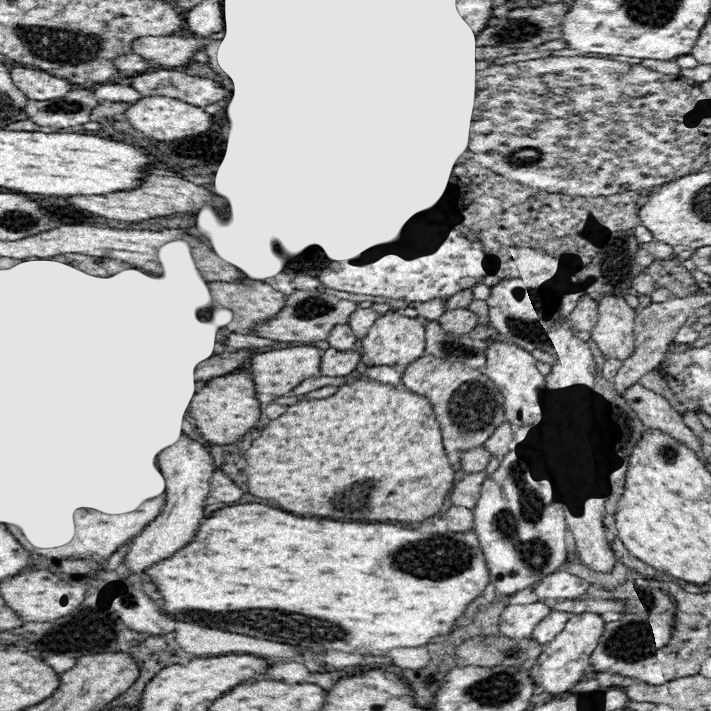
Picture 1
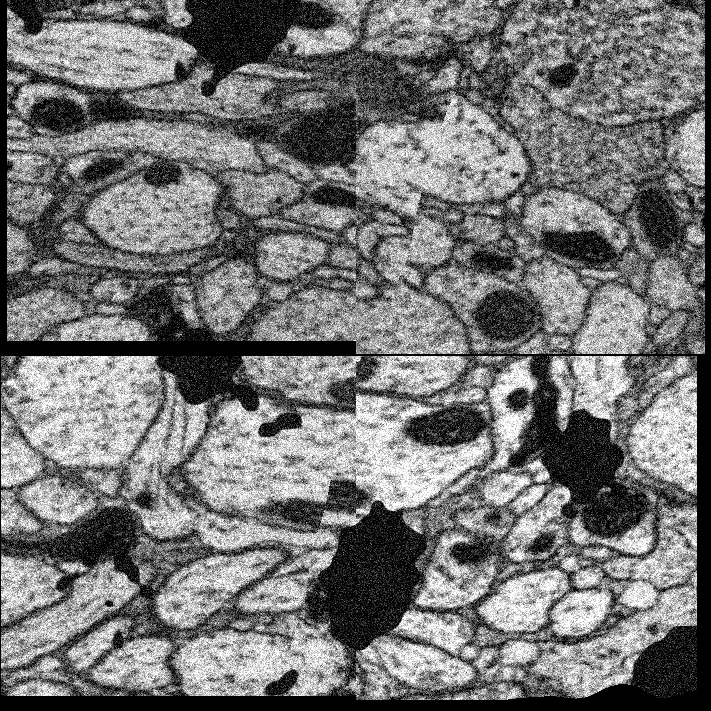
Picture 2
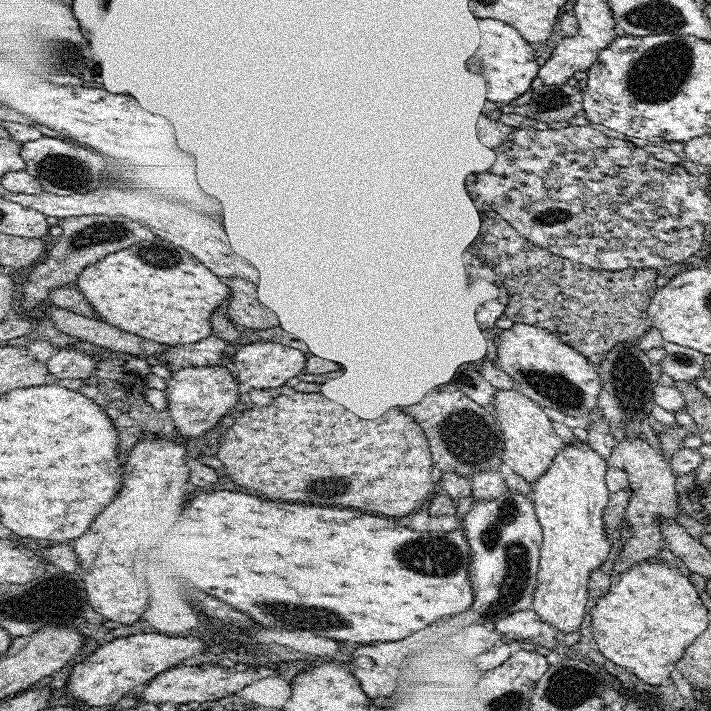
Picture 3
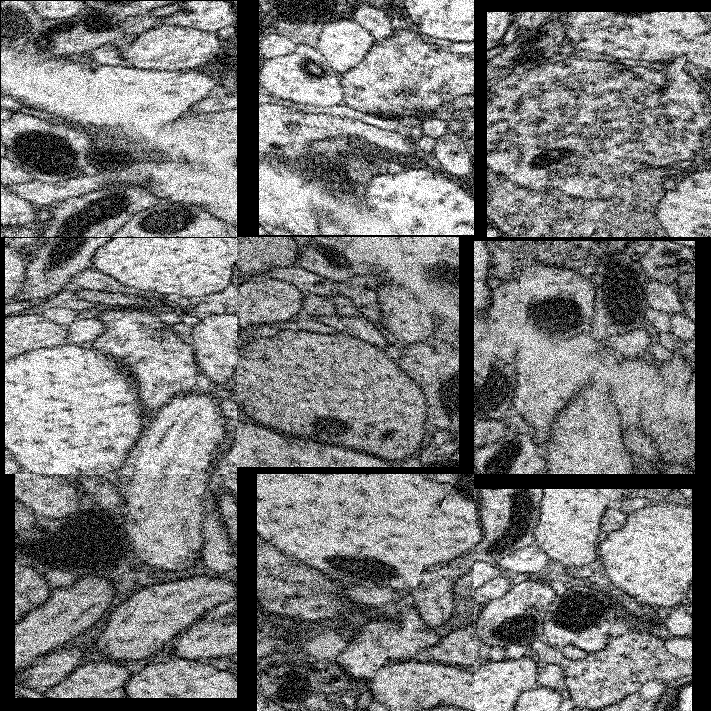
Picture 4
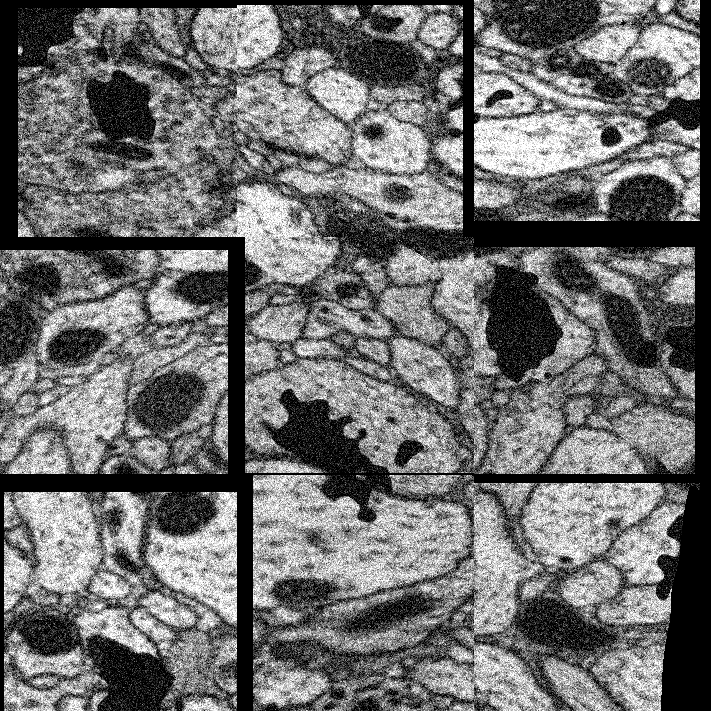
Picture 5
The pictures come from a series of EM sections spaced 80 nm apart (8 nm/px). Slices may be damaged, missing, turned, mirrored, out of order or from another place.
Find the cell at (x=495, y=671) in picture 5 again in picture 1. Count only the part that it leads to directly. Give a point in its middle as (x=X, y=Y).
(x=175, y=693)

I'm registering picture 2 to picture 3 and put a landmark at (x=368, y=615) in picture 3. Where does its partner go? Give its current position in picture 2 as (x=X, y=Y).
(x=394, y=491)

